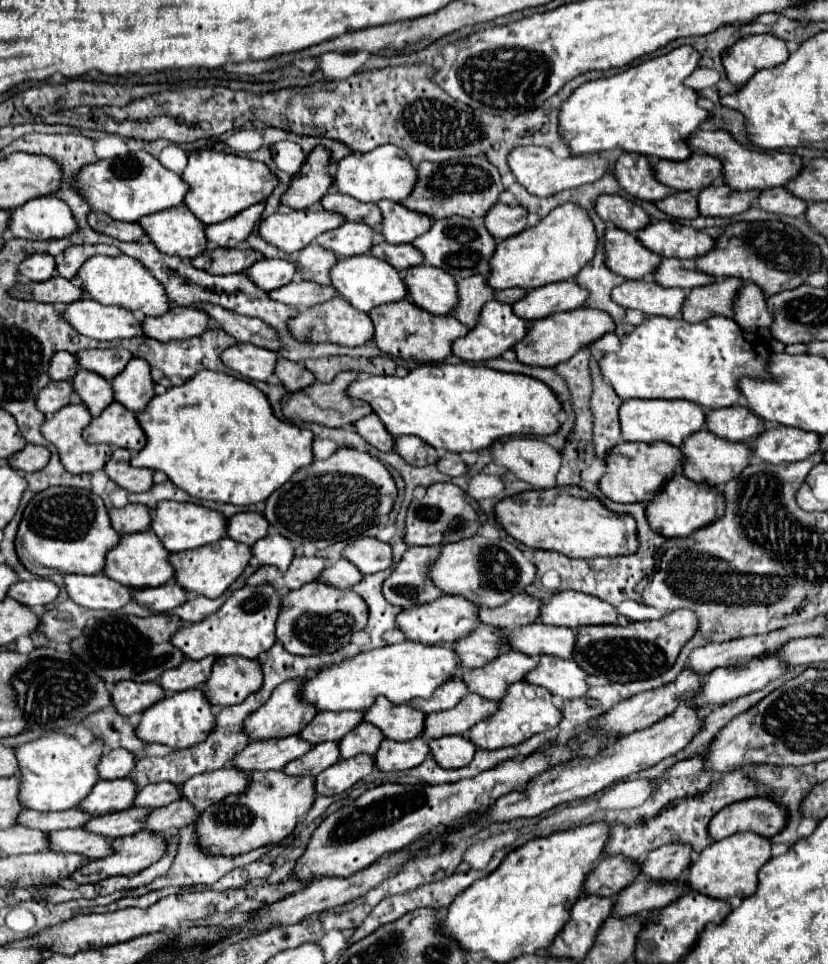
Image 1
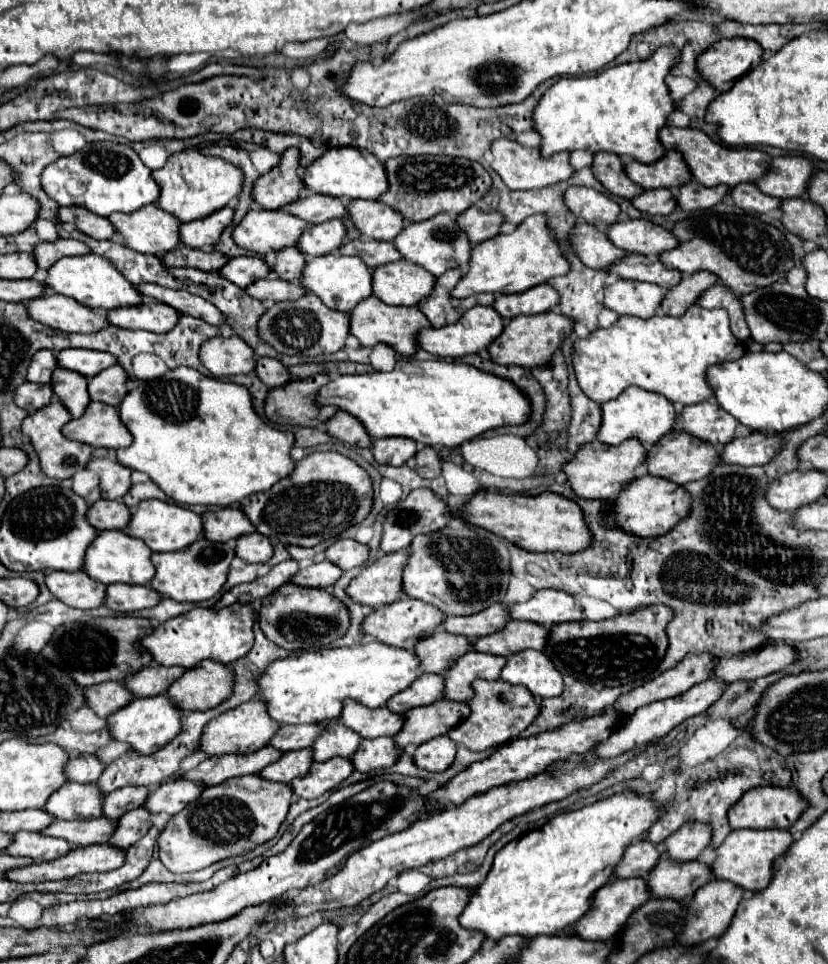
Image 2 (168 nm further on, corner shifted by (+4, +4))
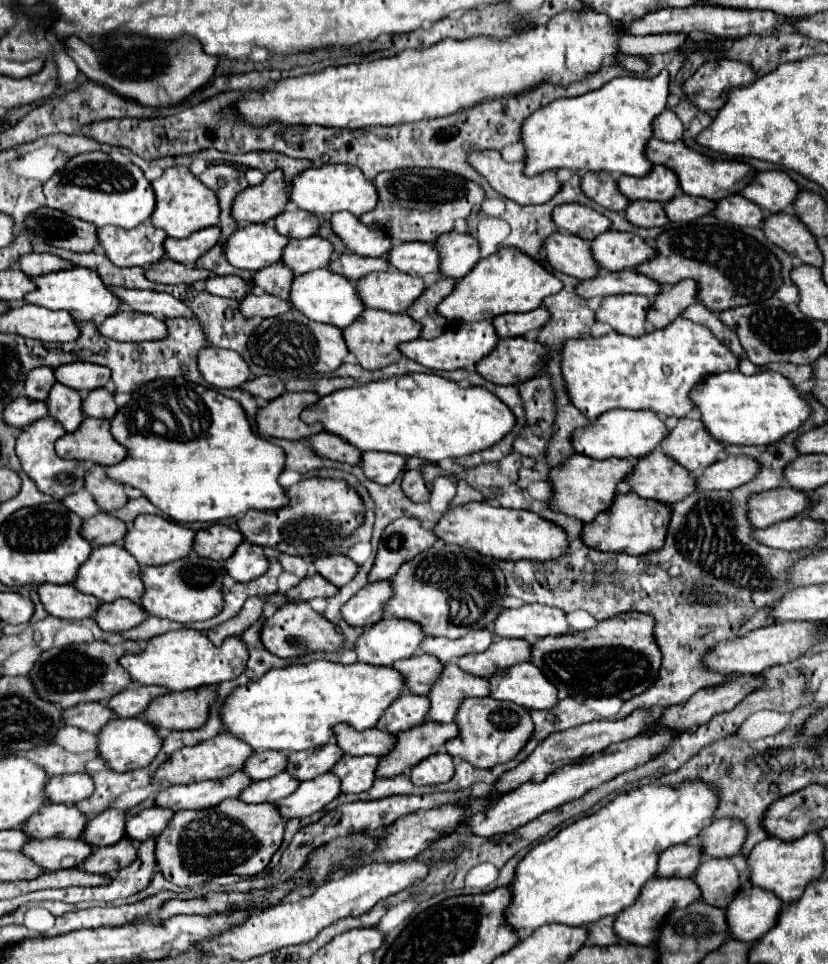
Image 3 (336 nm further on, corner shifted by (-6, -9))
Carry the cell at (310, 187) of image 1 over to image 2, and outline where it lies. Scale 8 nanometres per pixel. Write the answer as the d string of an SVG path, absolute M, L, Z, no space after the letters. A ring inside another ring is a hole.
M288 148L282 152L278 166L256 180L252 198L264 210L280 210L282 206L294 202L300 190L302 180L298 176L298 150Z

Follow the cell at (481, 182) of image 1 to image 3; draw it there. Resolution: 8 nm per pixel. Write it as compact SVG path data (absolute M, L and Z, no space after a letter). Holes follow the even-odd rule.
M400 169L400 171L388 171L388 173L380 173L376 179L376 189L378 189L378 205L374 211L364 213L360 217L362 223L374 223L376 227L384 229L392 239L398 241L426 241L426 243L434 243L440 235L452 231L454 221L456 219L468 219L470 215L478 215L480 213L480 205L484 201L484 189L474 183L468 181L460 175L452 175L448 171L440 171L440 169Z

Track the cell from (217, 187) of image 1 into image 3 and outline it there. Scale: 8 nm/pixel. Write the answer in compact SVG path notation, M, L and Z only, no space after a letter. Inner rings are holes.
M170 167L160 179L152 183L156 193L156 209L152 213L152 223L168 233L168 237L184 239L200 229L220 223L220 201L218 195L206 187L188 167Z

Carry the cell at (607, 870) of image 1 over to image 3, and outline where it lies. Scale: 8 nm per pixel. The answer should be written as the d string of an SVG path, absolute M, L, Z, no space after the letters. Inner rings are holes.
M674 845L660 855L656 877L670 877L670 879L692 877L696 867L700 865L700 859L702 859L700 847Z

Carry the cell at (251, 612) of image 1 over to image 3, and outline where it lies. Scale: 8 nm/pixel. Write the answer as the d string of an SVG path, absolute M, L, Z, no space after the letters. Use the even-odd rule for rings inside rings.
M182 627L178 631L168 631L150 639L142 653L124 655L120 659L120 665L130 673L134 681L142 685L162 685L170 691L186 691L236 679L244 671L246 661L248 649L244 643L240 643L240 637L228 637L220 647L216 647L204 633Z

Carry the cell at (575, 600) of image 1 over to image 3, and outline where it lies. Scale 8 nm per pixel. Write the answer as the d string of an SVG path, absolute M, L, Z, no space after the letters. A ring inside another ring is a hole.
M522 605L518 609L504 609L490 625L490 629L498 637L528 639L530 643L536 643L546 635L566 635L570 631L570 623L566 613L558 607Z

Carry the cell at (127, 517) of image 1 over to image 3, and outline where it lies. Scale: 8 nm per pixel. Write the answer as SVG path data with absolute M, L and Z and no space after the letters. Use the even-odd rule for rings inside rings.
M104 511L86 519L82 525L82 535L92 543L92 547L122 543L126 533L128 533L128 529L126 529L124 521L110 513L104 513Z

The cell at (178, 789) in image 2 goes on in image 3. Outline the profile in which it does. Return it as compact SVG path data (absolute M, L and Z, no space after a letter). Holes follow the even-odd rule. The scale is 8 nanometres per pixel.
M150 807L132 817L126 823L126 837L134 841L146 841L148 837L160 835L164 827L168 825L168 819L172 819L174 811L168 811L166 807Z

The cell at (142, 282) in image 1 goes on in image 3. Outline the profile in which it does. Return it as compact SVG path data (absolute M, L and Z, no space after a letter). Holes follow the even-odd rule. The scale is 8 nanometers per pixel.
M72 267L66 271L56 271L52 275L48 273L42 277L34 277L32 281L36 283L36 289L24 297L24 303L40 305L40 307L46 307L52 311L66 309L78 323L106 319L106 317L118 313L118 309L122 305L122 301L102 283L100 275L96 275L96 271L86 269L86 267Z

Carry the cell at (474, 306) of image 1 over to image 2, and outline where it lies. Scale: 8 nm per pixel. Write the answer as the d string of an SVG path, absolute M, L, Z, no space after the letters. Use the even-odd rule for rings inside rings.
M458 268L448 270L446 274L438 276L432 292L422 302L418 302L418 310L430 320L430 324L434 328L452 324L454 320L460 318L460 312L458 312L458 308L452 306L452 298L450 298L450 290L458 284L456 282L458 276L462 276L462 272Z

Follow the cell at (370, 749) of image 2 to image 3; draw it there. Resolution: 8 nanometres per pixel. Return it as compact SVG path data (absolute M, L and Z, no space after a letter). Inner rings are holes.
M344 755L332 769L342 779L342 793L362 793L372 787L376 779L376 767L380 763L380 757L374 755L362 755L362 757L350 757Z

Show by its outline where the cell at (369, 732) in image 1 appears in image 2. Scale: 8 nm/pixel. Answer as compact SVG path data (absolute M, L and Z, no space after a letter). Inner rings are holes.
M340 722L330 724L310 744L312 760L314 762L324 762L324 760L334 758L334 756L350 758L350 754L354 754L354 750L358 748L360 740L362 738L358 738L358 734L350 734L350 730L346 730L346 726L342 726Z

